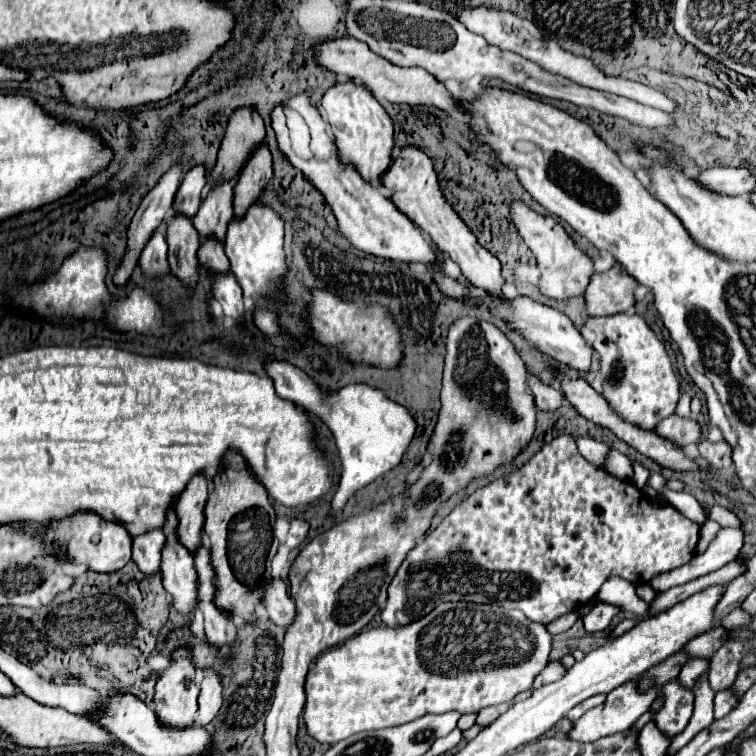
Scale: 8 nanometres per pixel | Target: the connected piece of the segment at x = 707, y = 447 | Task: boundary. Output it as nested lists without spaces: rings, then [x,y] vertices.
[[[701,440],[699,444],[699,456],[709,464],[715,466],[719,470],[727,470],[731,468],[733,460],[731,460],[731,446],[723,440],[723,442],[709,442],[709,440]]]

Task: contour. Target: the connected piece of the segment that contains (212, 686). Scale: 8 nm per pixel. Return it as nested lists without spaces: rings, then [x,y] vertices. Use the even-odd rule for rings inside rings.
[[[203,670],[201,694],[199,694],[199,712],[195,718],[197,726],[207,726],[221,708],[221,680],[213,670]]]

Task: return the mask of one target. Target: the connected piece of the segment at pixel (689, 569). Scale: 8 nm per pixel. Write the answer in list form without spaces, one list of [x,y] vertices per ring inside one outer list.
[[[721,528],[715,538],[711,540],[709,548],[695,556],[687,566],[681,566],[665,576],[657,576],[657,580],[651,580],[651,588],[655,592],[663,592],[665,588],[685,584],[701,574],[707,574],[711,570],[717,570],[721,564],[731,562],[733,558],[739,556],[743,546],[743,532],[741,528]]]

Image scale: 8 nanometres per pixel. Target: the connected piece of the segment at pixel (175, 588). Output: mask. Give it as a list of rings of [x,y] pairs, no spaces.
[[[169,512],[169,524],[165,524],[163,532],[167,536],[165,552],[163,552],[163,562],[161,562],[161,574],[163,574],[163,586],[173,598],[173,608],[187,616],[193,614],[197,608],[197,570],[193,564],[193,556],[177,544],[177,534],[173,532],[177,528],[177,518],[175,512]]]

